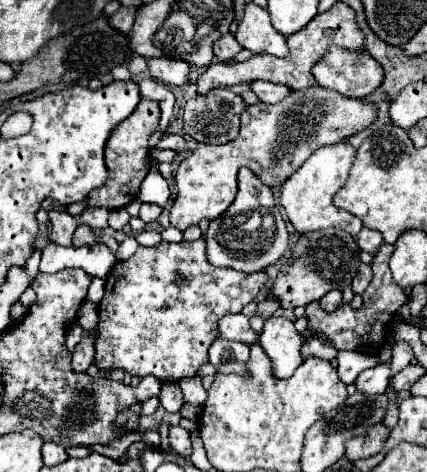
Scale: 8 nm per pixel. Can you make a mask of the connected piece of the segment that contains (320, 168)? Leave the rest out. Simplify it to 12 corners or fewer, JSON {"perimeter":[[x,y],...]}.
{"perimeter":[[347,140],[321,146],[281,188],[297,232],[363,222],[333,204],[355,162]]}

